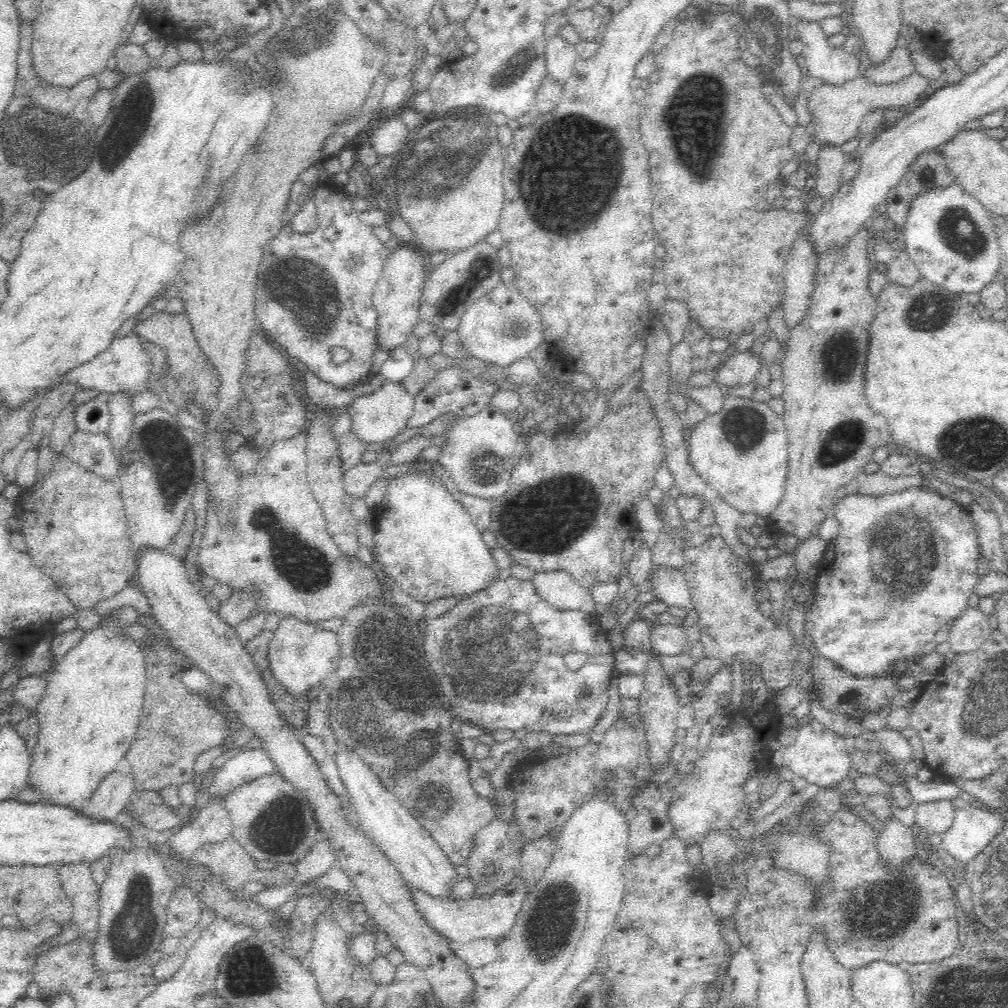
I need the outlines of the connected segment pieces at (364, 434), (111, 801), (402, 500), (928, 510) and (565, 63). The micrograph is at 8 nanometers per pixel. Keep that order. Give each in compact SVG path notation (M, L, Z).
M387 381L382 388L378 388L372 396L364 396L356 400L351 408L346 408L352 416L352 429L358 431L360 438L372 443L375 446L382 444L410 426L410 418L414 414L415 395L410 394L405 386L398 381Z
M116 772L108 776L92 795L84 817L102 824L114 822L132 799L134 784L134 778L130 774L122 776Z
M436 470L419 471L394 477L380 503L384 510L380 514L380 530L374 536L373 552L383 570L391 574L401 590L425 605L440 598L465 599L500 580L500 566L496 565L492 549L484 544L483 531L476 528L468 512L452 496L452 488Z
M908 488L900 492L870 495L848 495L837 499L837 504L832 512L838 521L841 529L836 538L829 541L827 550L823 558L816 566L818 569L817 580L815 582L814 596L807 603L807 616L805 618L805 628L808 645L822 653L826 658L837 662L842 669L855 675L865 676L885 676L894 673L906 661L916 659L922 654L923 647L933 640L938 630L945 629L945 626L953 621L960 613L968 608L968 598L975 590L981 576L978 575L977 567L981 558L982 547L980 547L980 534L976 529L975 518L972 511L964 504L944 497L937 490L928 488Z
M554 34L548 38L548 48L546 48L546 60L548 60L548 72L558 78L558 80L568 80L572 70L574 70L574 64L578 60L578 54L576 54L576 48L574 44L570 44L564 36L560 34Z

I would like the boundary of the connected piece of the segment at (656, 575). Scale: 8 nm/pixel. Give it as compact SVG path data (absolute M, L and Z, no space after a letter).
M661 566L652 568L651 574L653 590L658 595L657 601L666 603L668 607L677 606L686 610L694 607L694 599L682 568L675 571L670 567Z

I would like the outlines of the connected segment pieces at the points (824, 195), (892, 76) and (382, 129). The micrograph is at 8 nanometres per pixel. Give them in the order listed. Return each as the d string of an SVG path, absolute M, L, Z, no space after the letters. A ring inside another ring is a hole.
M821 146L819 157L817 159L817 174L815 175L815 191L817 196L822 200L822 206L825 202L830 202L838 190L840 190L842 184L844 184L844 164L847 160L847 156L842 153L840 148L830 148L829 146Z
M900 46L892 50L890 60L880 68L868 67L865 72L868 77L872 77L876 82L891 83L912 74L915 71L912 50L907 46Z
M396 116L384 124L374 124L370 127L370 133L369 144L381 160L394 156L400 148L403 148L411 132L400 117Z

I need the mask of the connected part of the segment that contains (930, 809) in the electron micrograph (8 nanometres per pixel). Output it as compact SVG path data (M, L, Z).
M938 799L919 803L914 826L927 834L948 832L954 826L956 814L963 804L957 800Z

